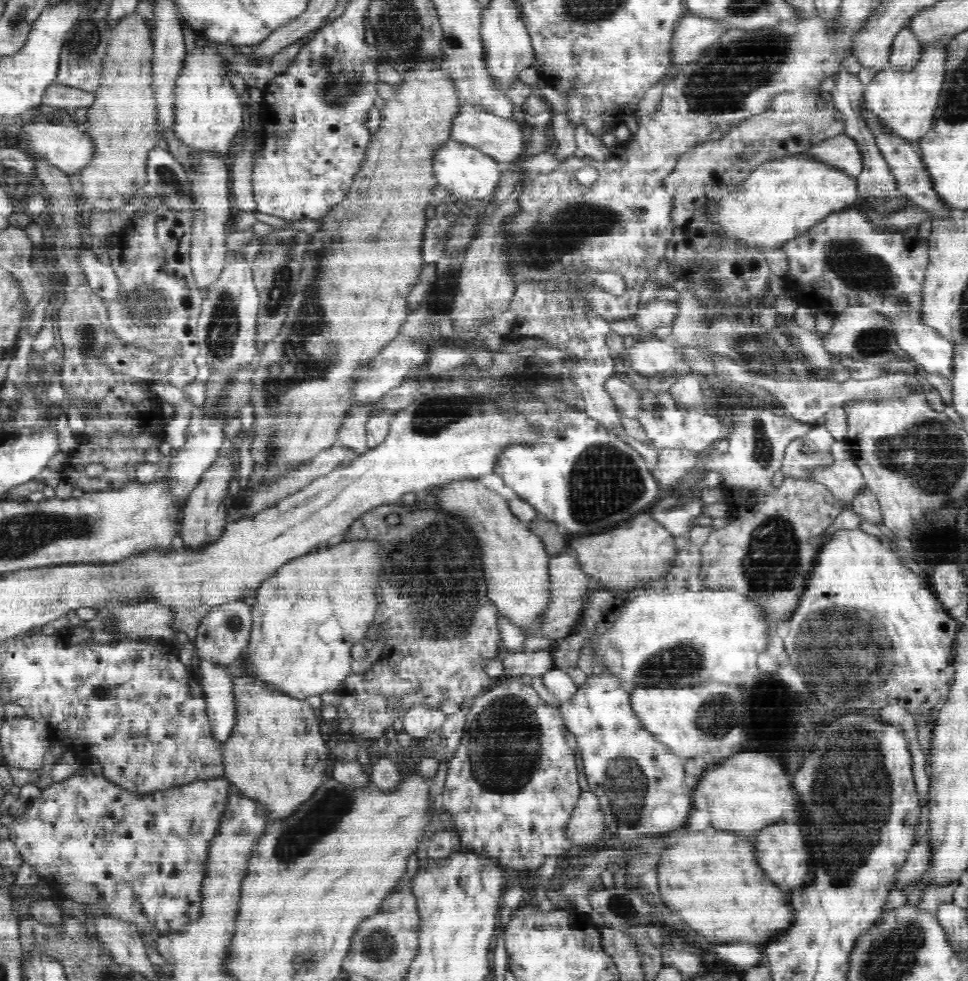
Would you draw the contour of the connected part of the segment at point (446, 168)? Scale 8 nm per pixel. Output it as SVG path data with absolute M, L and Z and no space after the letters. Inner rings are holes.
M448 135L442 142L438 142L438 146L434 146L430 161L432 161L437 182L448 190L450 198L467 196L472 199L486 200L488 196L494 196L497 191L502 173L501 164L469 142L460 142L452 135Z

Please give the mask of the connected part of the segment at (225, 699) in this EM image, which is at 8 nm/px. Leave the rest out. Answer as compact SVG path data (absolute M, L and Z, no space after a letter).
M201 662L197 670L200 694L205 694L206 708L213 722L213 734L222 741L230 738L238 718L238 703L234 694L232 674L208 662Z

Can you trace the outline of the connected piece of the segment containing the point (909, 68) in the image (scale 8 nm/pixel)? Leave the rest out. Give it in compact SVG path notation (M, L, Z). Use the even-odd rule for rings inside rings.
M902 29L894 39L891 51L891 67L902 74L912 74L918 68L924 48L906 29Z

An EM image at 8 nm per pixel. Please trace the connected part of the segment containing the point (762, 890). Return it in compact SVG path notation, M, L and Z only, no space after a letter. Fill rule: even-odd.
M708 827L702 831L691 831L681 838L672 848L662 852L658 866L658 880L664 902L670 902L676 910L682 912L684 922L704 934L708 942L750 942L760 944L784 934L794 924L794 908L790 906L790 896L770 882L762 882L766 871L757 857L755 838L746 837L732 830L720 830Z

